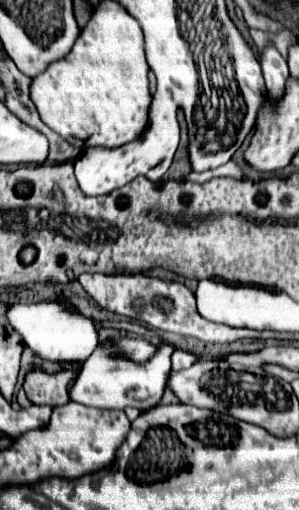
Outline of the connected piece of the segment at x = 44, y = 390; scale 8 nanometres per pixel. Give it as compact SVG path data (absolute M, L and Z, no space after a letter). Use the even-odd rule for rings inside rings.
M59 363L59 365L63 371L53 373L53 375L45 373L41 367L33 367L27 373L23 389L31 403L57 407L57 405L65 405L69 401L71 381L77 379L83 363ZM67 369L73 369L73 373Z

